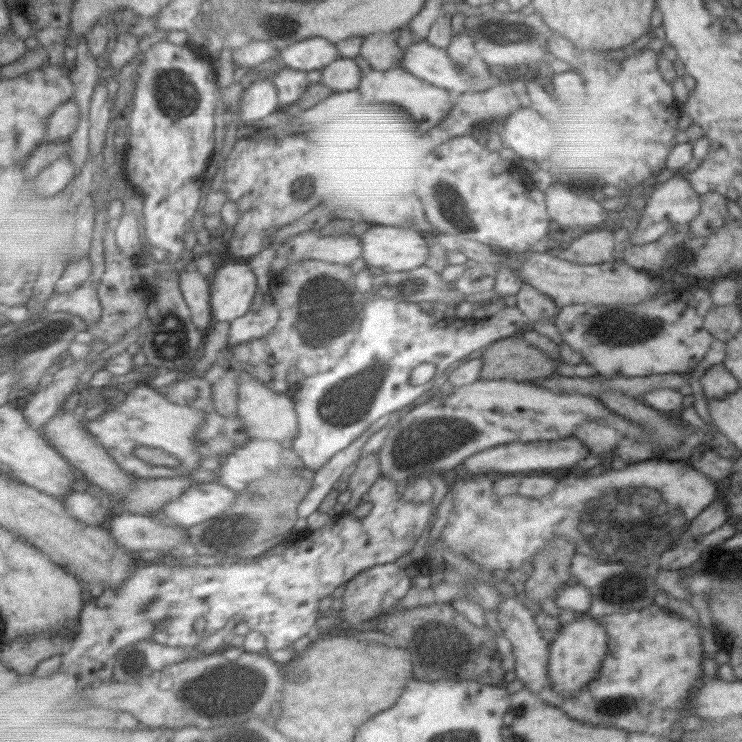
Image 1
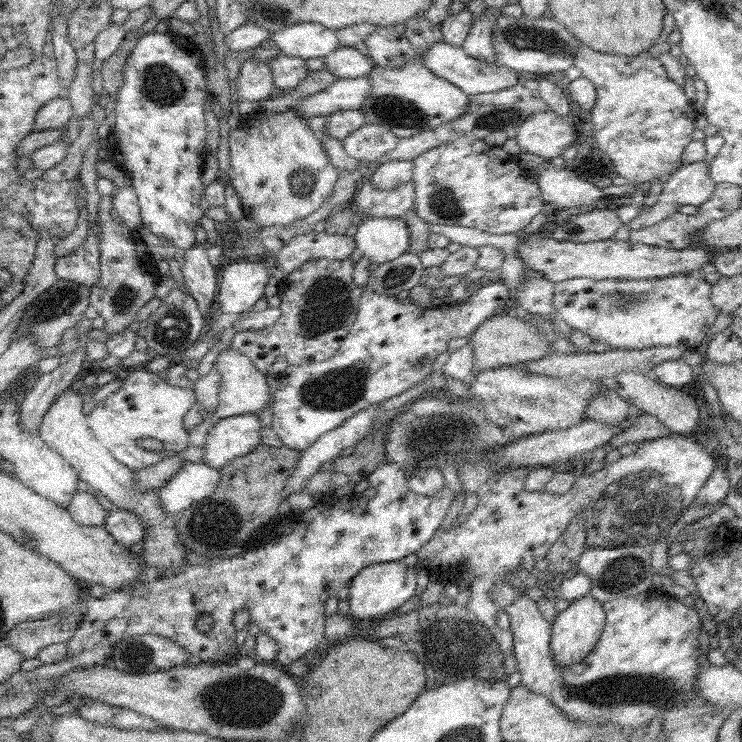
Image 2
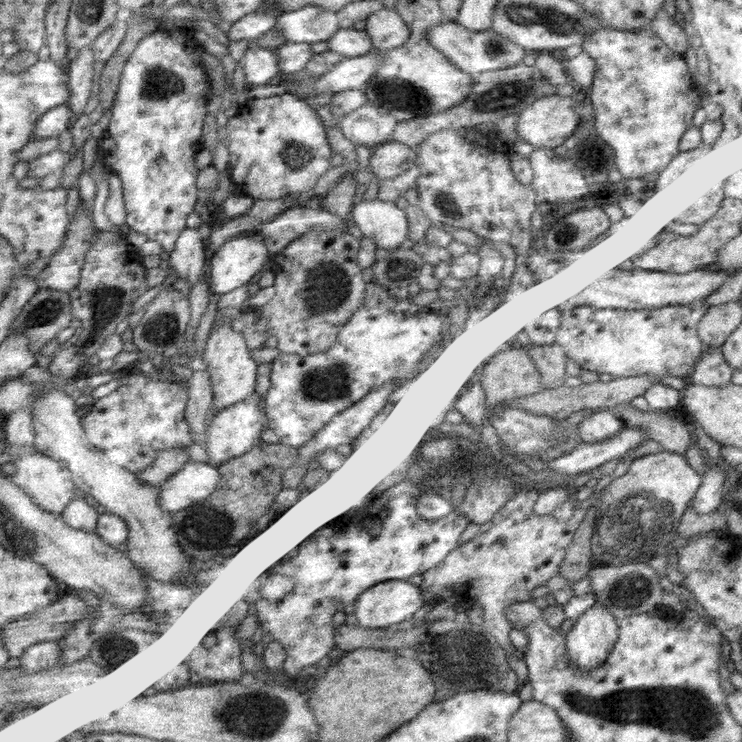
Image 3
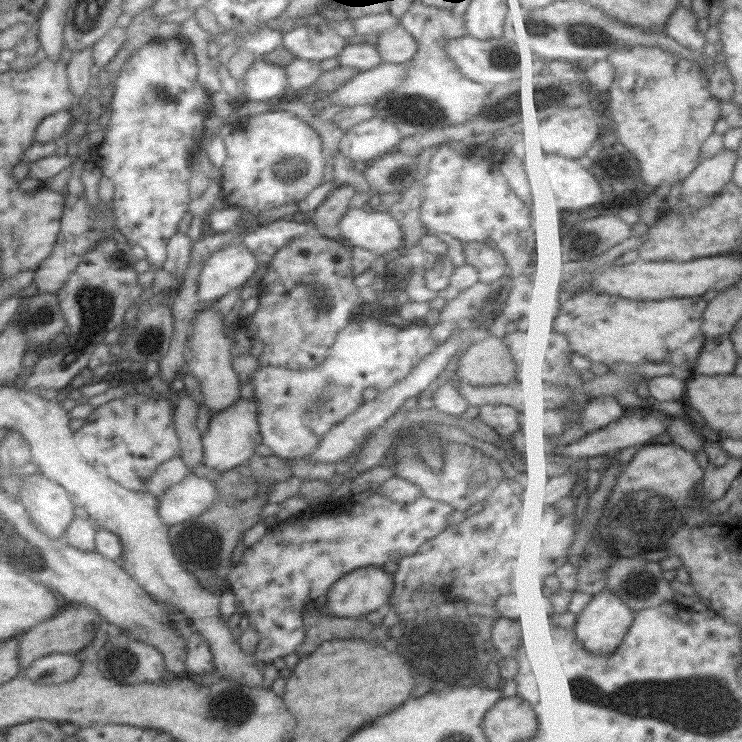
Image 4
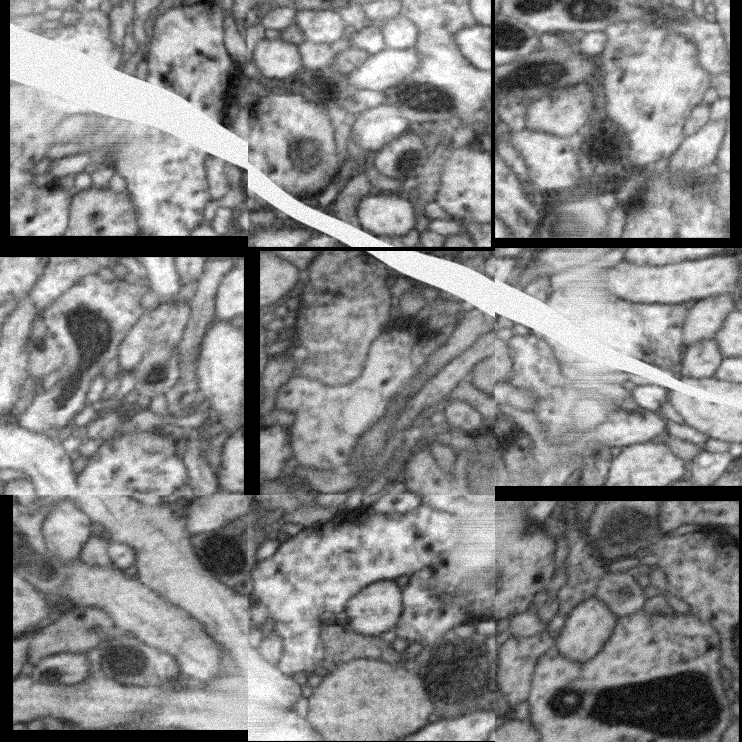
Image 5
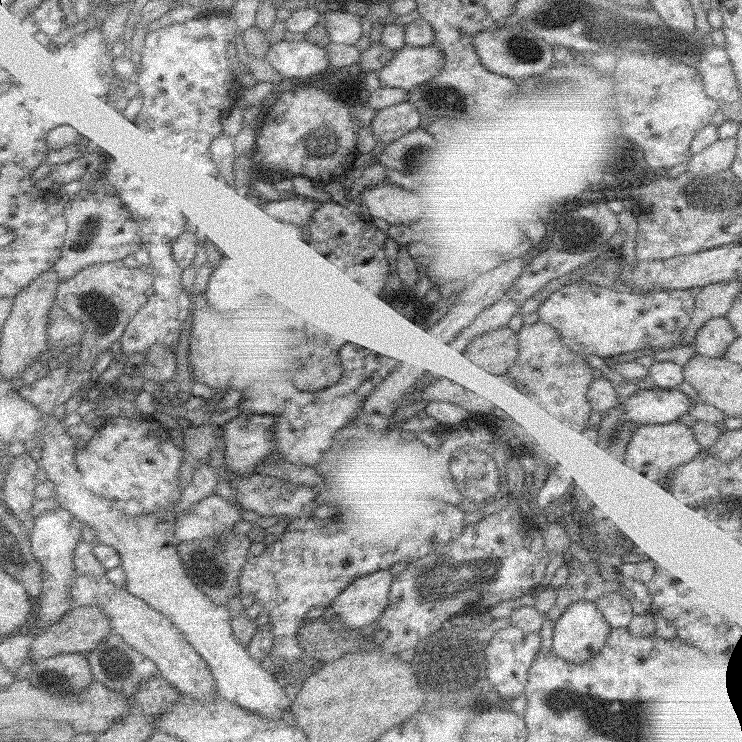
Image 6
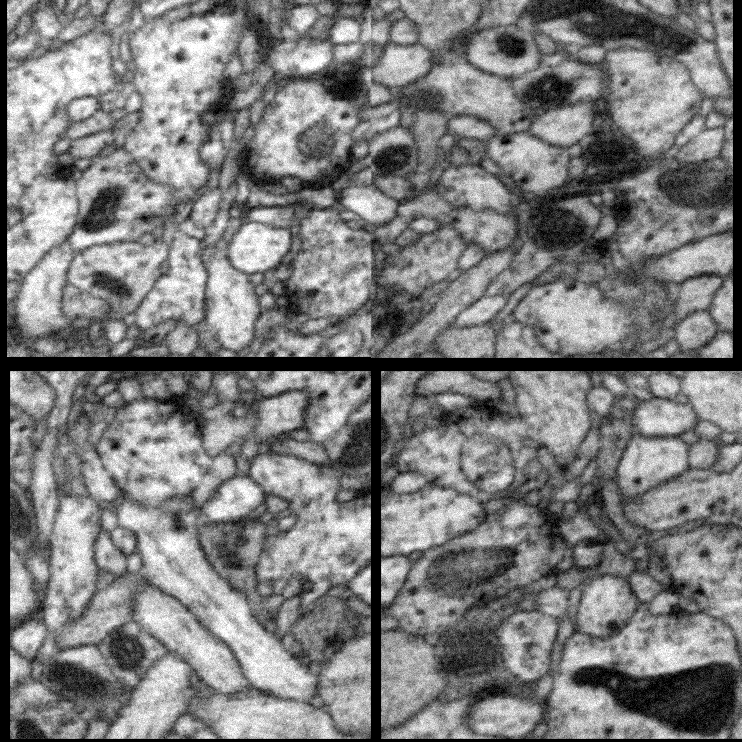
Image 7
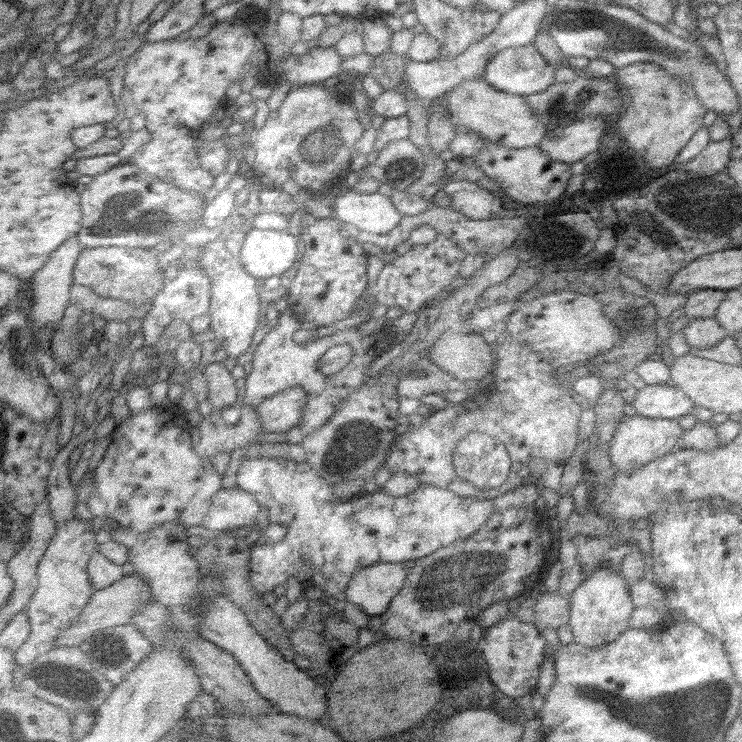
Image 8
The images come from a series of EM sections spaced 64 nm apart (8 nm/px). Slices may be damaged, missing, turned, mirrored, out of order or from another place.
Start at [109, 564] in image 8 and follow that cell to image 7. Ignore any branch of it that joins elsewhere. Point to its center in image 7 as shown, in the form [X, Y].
[110, 558]

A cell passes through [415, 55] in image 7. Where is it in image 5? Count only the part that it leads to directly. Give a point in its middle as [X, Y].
[391, 67]

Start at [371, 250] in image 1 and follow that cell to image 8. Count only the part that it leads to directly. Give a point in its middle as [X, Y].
[377, 213]

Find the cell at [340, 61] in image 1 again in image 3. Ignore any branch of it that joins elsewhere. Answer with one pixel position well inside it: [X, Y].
[351, 43]

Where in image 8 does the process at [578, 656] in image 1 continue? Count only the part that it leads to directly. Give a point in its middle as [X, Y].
[598, 610]

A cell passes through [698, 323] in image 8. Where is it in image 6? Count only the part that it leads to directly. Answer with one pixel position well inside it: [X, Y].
[715, 335]

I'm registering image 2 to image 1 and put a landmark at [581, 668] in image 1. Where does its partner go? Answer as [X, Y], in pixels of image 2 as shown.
[576, 654]

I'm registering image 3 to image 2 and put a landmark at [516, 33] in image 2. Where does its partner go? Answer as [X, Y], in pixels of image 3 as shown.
[512, 8]

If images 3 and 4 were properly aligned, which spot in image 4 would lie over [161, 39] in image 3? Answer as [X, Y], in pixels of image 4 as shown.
[157, 52]

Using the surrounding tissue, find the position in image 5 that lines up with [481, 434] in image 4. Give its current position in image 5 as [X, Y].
[494, 445]

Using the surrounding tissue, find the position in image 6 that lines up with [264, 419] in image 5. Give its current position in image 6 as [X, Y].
[241, 418]

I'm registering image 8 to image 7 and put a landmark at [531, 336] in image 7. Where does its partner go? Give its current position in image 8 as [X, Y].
[533, 344]

